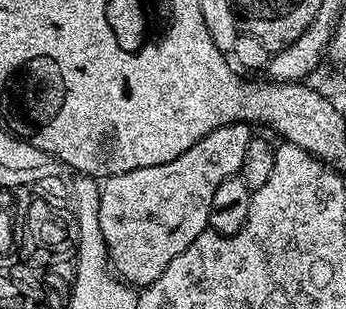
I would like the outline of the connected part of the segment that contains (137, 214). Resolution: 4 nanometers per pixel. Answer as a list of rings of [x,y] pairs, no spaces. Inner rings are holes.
[[[231,123],[214,129],[206,137],[202,137],[202,141],[190,145],[190,149],[182,153],[182,157],[174,157],[174,161],[166,165],[139,167],[130,173],[118,173],[103,180],[98,223],[108,246],[110,266],[119,278],[140,289],[147,287],[149,283],[162,277],[162,269],[166,269],[166,265],[170,265],[170,261],[178,257],[178,253],[182,253],[182,249],[186,249],[186,245],[190,245],[194,237],[209,230],[208,218],[214,193],[218,190],[218,185],[222,185],[222,181],[232,175],[239,175],[240,166],[246,157],[246,145],[250,145],[253,137],[254,131],[249,124]]]

